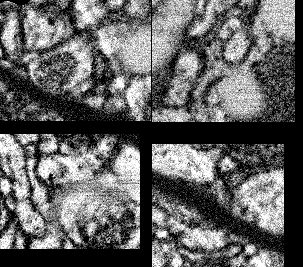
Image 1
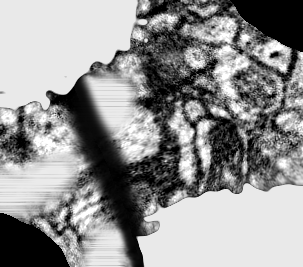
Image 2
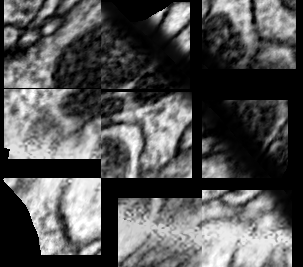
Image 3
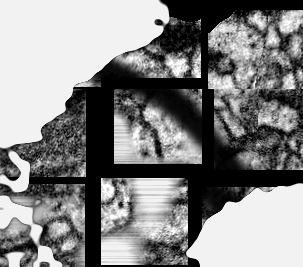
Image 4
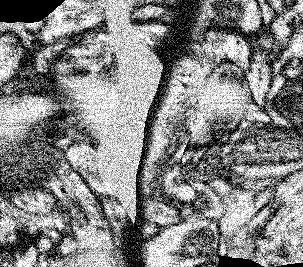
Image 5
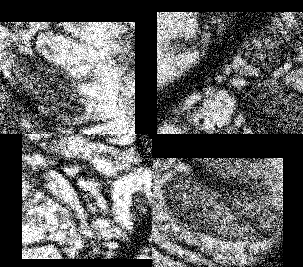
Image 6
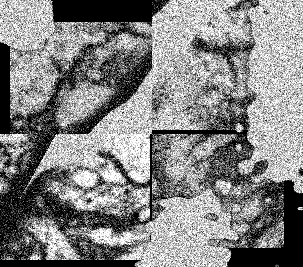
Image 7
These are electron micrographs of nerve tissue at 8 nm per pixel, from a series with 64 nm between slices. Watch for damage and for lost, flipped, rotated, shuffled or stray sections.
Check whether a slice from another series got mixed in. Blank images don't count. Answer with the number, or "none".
3

